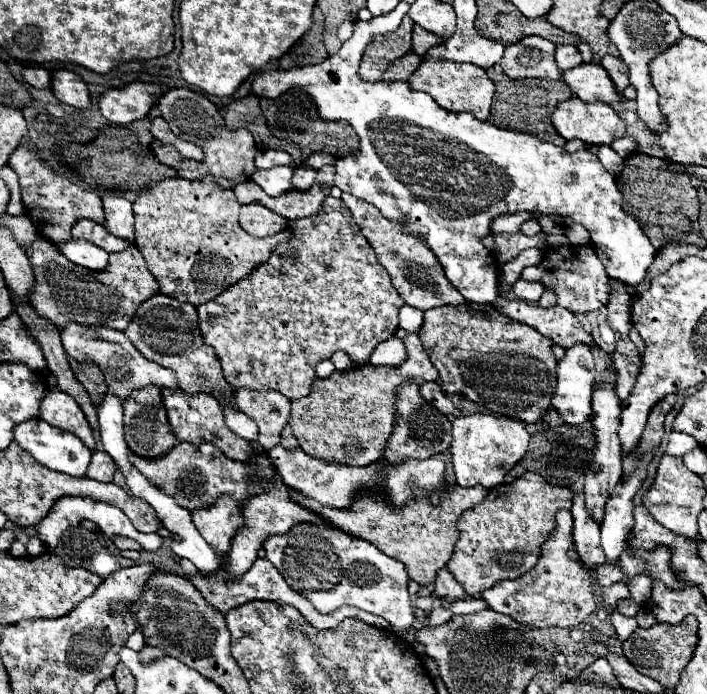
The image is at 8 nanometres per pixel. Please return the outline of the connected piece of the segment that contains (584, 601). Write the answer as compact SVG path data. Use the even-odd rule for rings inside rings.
M562 509L556 513L556 527L548 535L542 545L540 561L534 569L524 573L514 581L500 581L492 589L482 593L482 599L490 605L492 611L510 615L514 621L530 627L530 629L546 629L546 627L576 627L584 623L594 613L594 591L602 585L626 583L632 599L638 605L644 605L652 593L652 579L646 575L628 577L622 571L620 561L606 561L598 567L584 567L578 559L574 541L572 541L572 513Z

